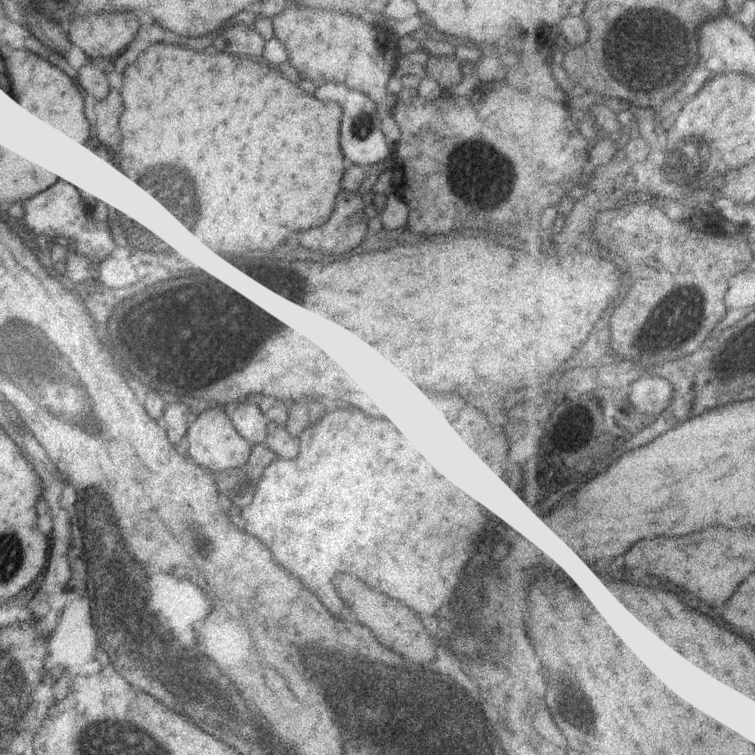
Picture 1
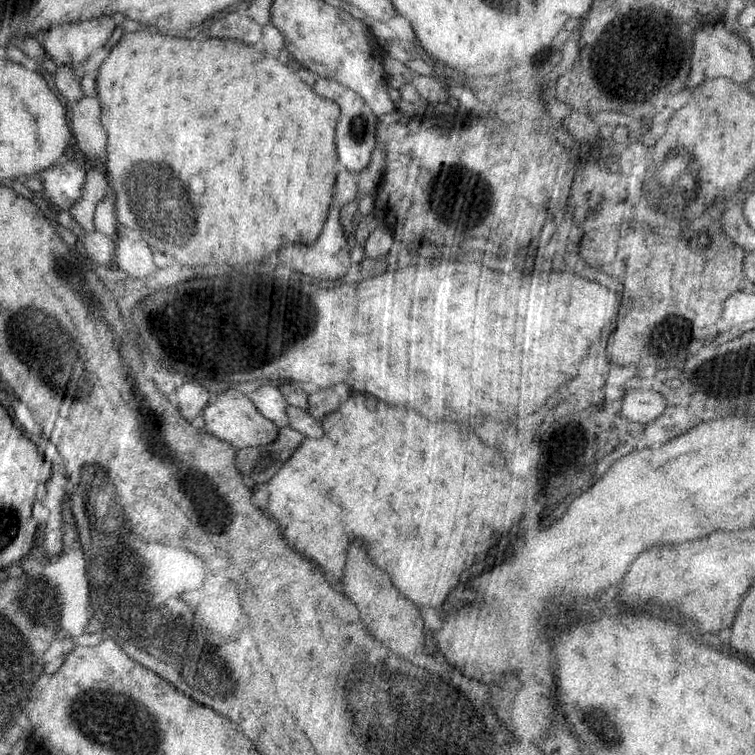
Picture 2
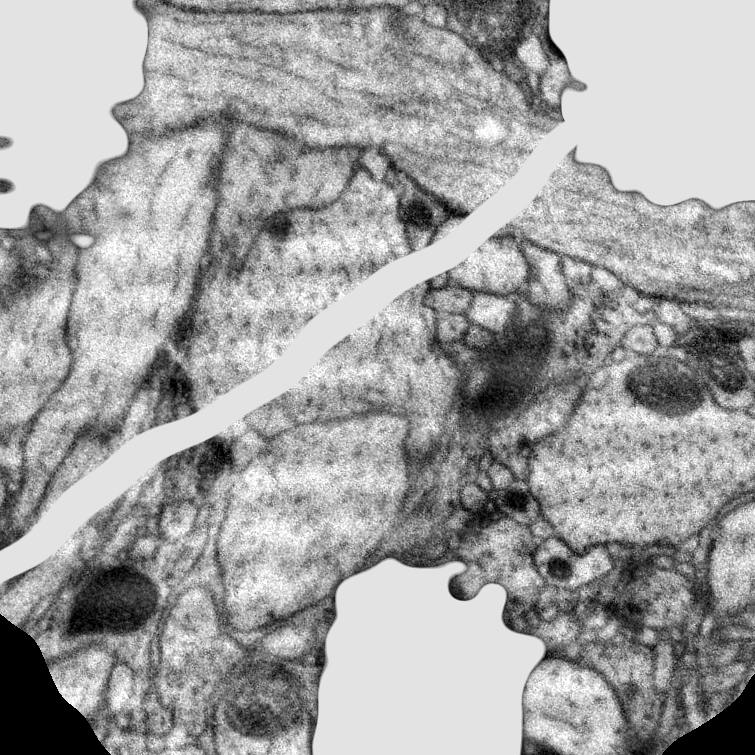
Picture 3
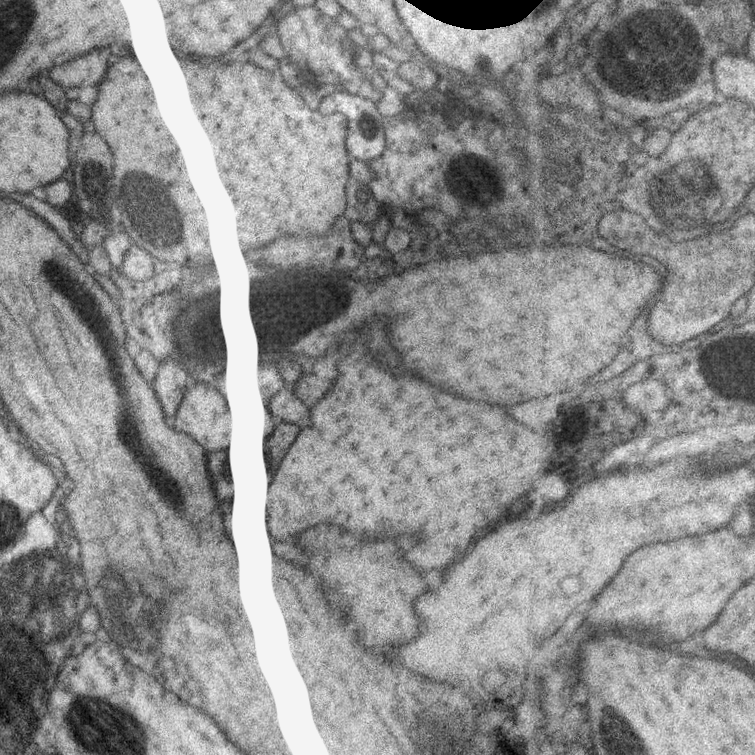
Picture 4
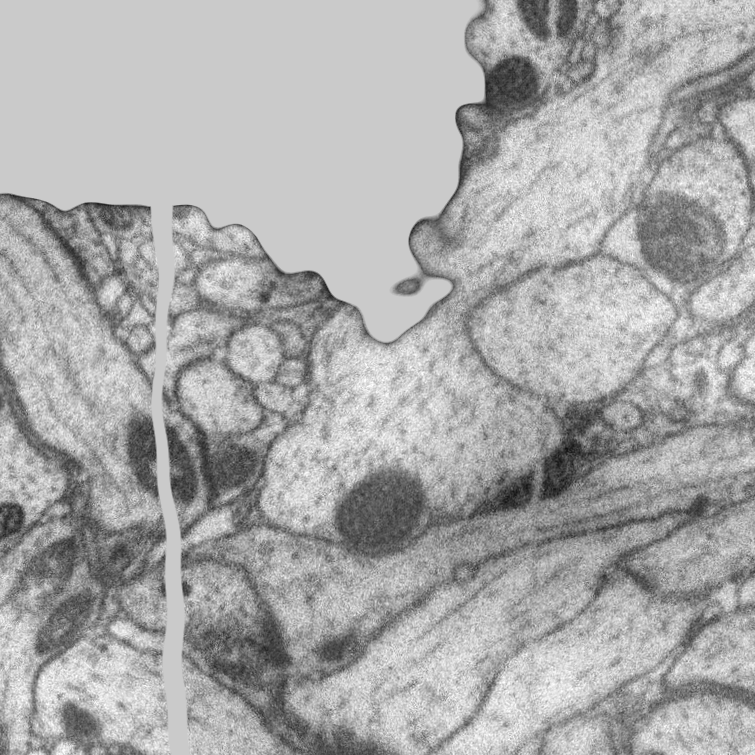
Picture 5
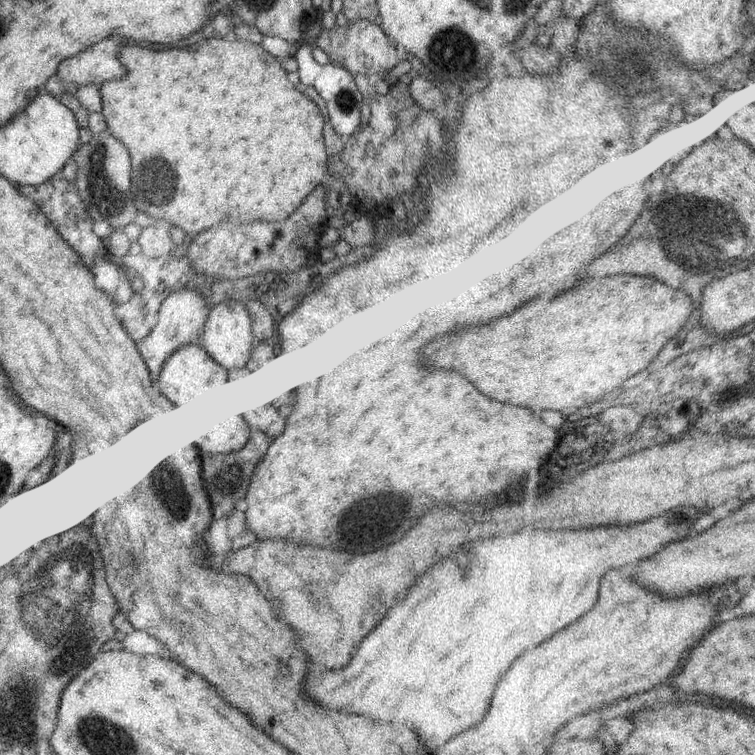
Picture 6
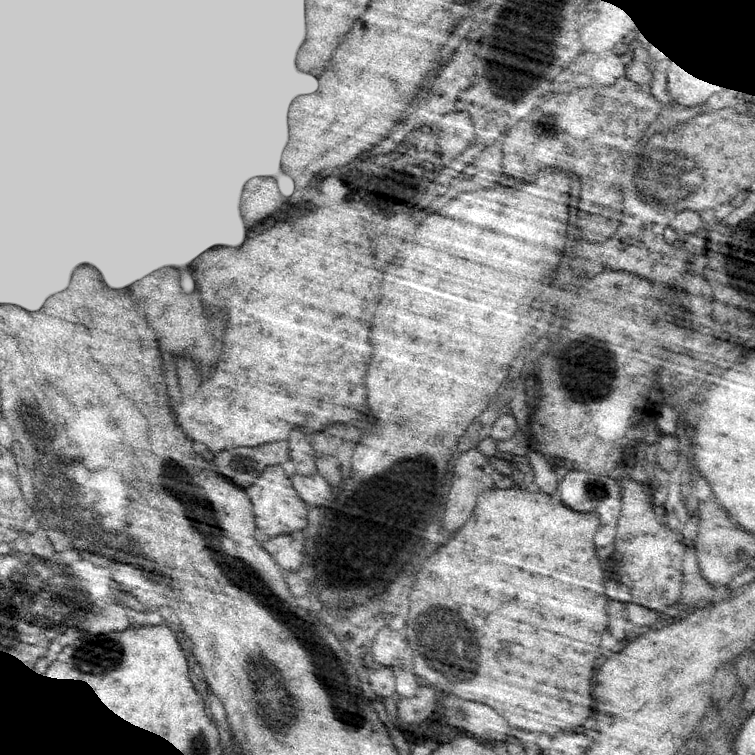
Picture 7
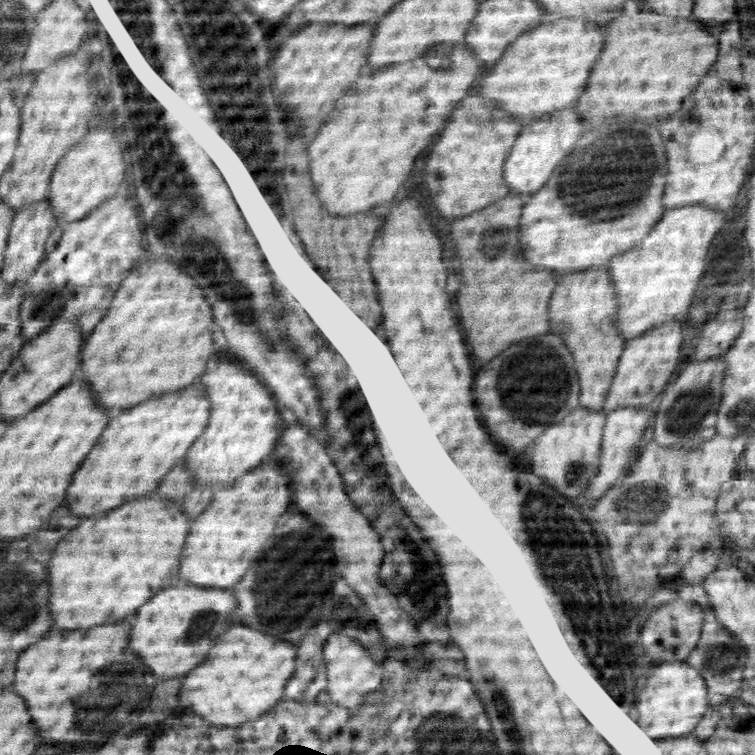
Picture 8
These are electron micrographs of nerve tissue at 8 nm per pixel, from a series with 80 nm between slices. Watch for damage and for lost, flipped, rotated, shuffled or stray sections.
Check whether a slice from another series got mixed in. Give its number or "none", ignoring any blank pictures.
8

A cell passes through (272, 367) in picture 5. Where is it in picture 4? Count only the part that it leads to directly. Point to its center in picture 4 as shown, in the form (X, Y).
(263, 378)

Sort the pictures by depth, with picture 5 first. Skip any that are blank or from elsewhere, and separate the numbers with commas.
5, 6, 3, 4, 7, 2, 1

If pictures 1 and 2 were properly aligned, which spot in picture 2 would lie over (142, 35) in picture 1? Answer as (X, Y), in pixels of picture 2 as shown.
(118, 30)

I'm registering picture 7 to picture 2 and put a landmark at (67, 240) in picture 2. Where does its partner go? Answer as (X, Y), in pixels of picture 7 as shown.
(374, 717)

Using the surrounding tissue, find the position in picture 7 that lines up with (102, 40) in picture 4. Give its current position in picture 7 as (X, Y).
(593, 747)

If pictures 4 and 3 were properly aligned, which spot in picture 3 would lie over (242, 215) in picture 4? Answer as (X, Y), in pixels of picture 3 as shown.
(602, 419)

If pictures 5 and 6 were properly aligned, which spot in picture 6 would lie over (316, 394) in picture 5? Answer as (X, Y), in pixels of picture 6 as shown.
(297, 410)

